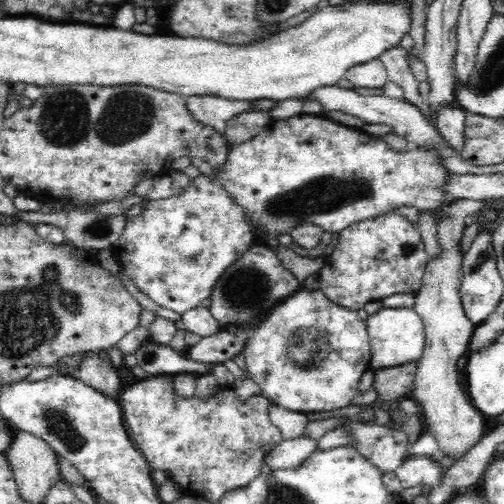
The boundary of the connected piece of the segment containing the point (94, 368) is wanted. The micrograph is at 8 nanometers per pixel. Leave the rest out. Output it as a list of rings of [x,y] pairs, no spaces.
[[[101,351],[84,352],[79,368],[72,372],[72,376],[102,394],[115,398],[119,398],[124,387],[114,368],[104,361]]]

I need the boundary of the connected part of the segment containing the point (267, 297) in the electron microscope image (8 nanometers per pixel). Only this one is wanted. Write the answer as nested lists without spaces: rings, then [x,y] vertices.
[[[257,242],[240,258],[226,266],[221,277],[214,282],[208,310],[222,329],[230,324],[245,327],[251,322],[260,323],[266,319],[276,306],[301,288],[302,285],[279,261],[275,251]]]

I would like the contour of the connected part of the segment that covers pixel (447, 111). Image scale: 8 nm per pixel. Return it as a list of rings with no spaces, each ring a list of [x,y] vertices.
[[[458,105],[444,108],[444,110],[440,110],[438,120],[434,125],[453,153],[459,156],[463,150],[466,114],[467,112]]]

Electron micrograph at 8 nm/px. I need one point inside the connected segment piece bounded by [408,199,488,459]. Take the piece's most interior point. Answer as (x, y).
(454, 421)

